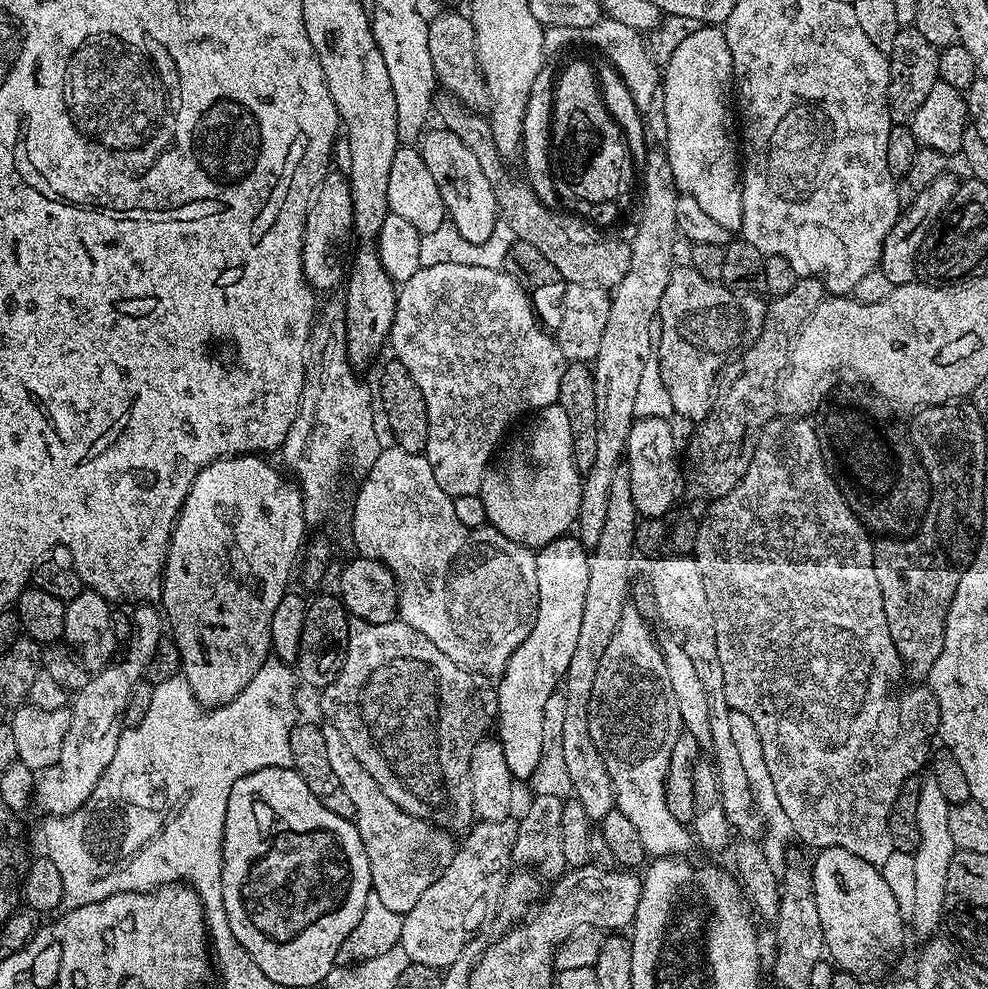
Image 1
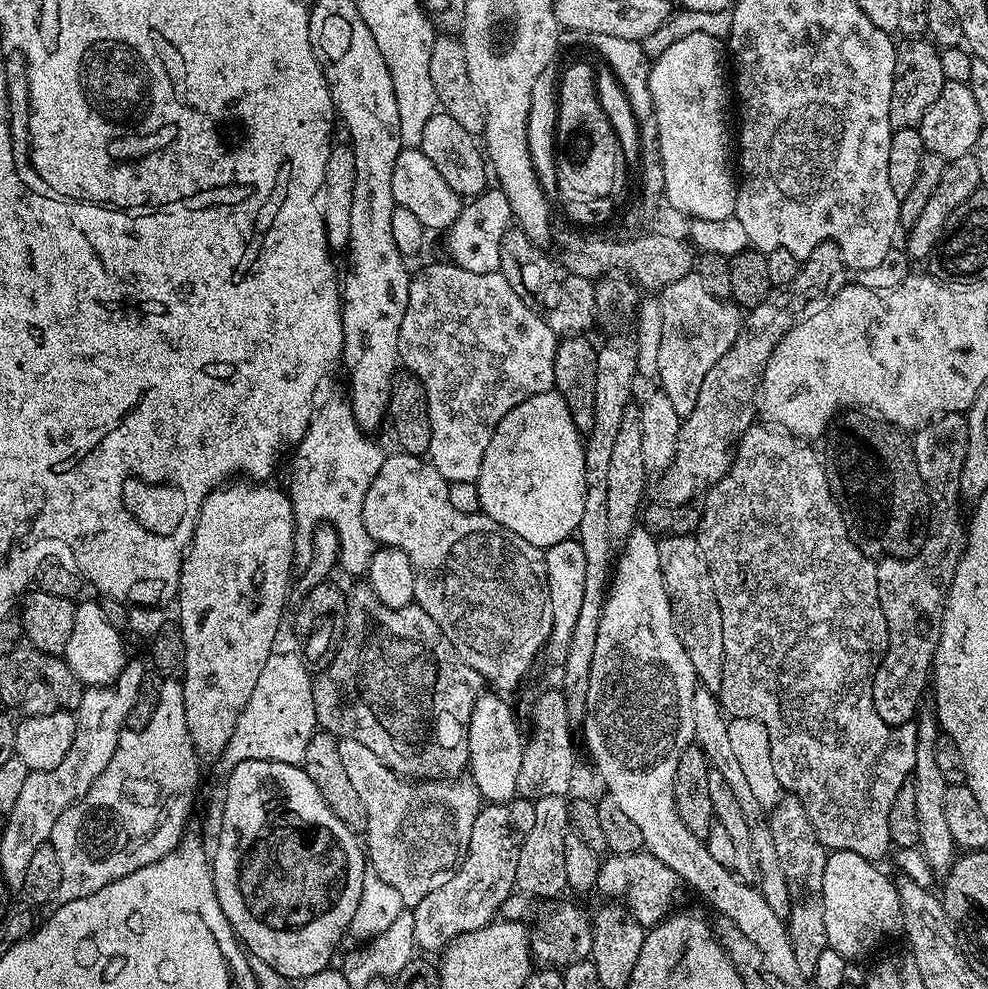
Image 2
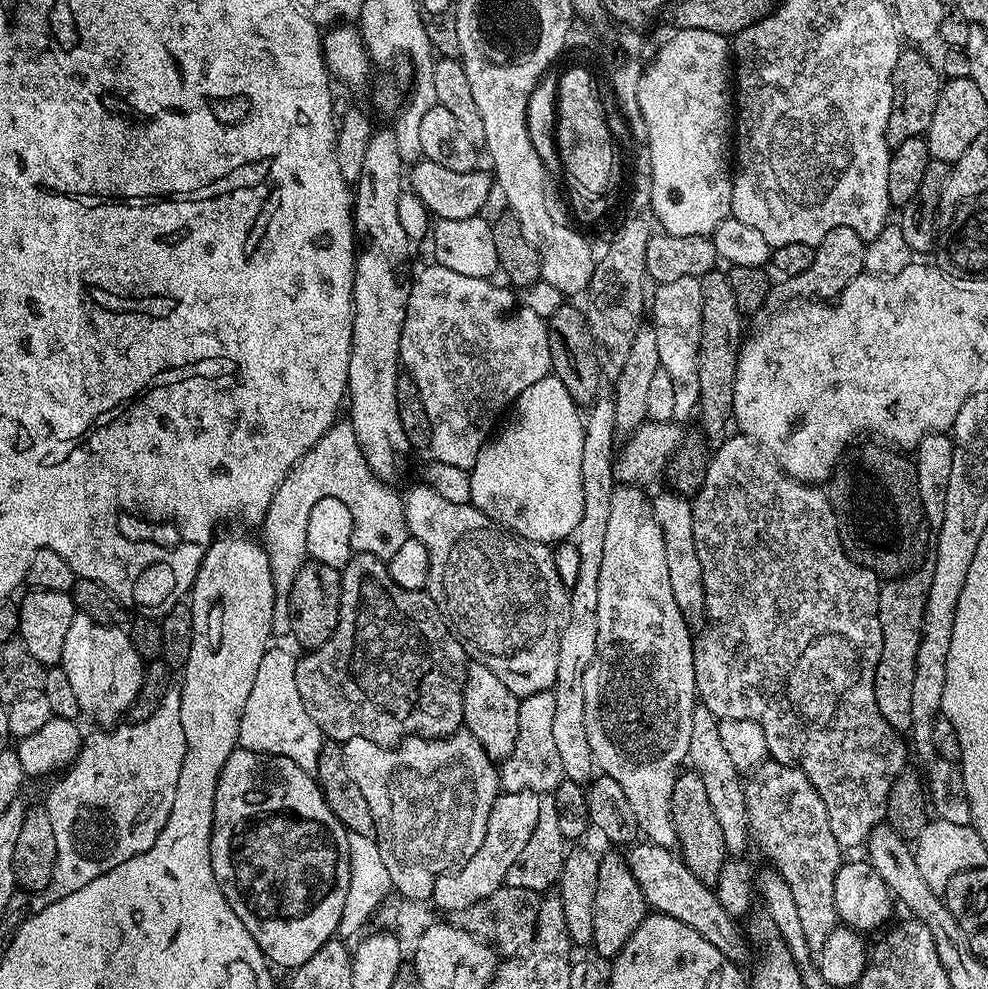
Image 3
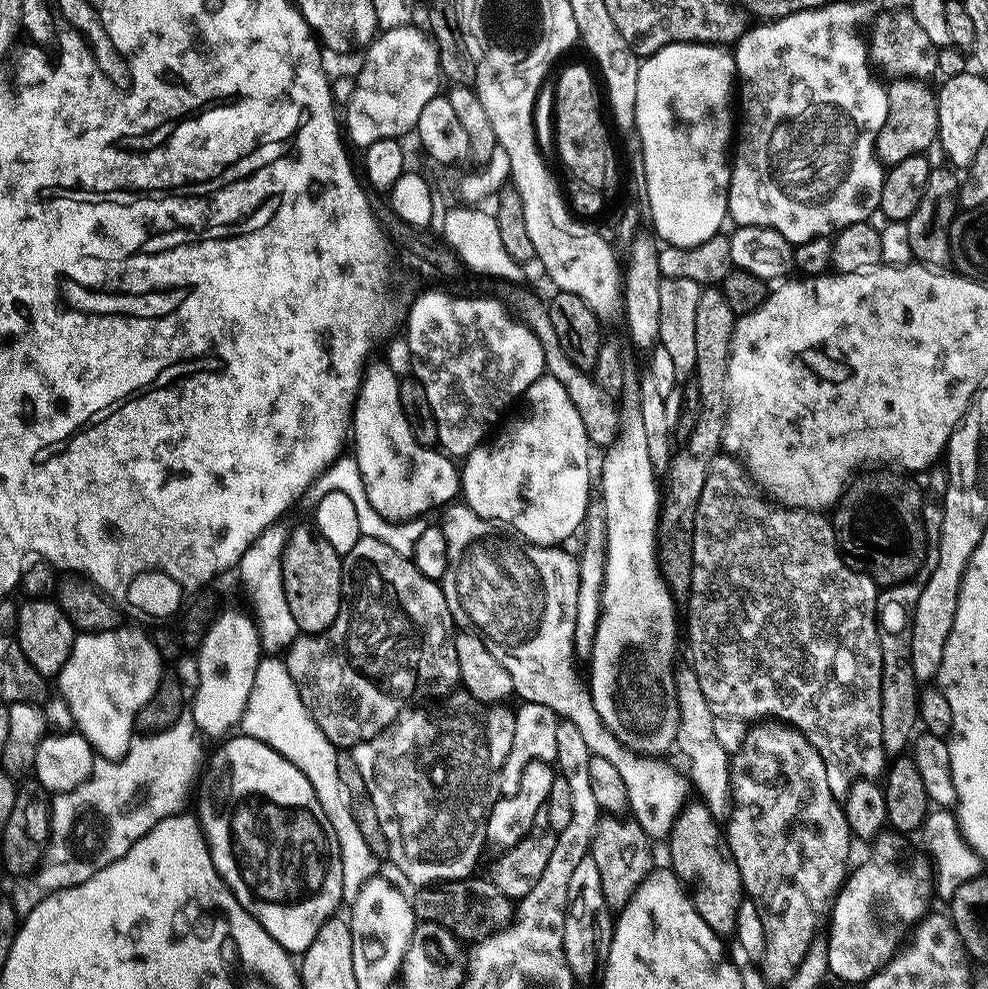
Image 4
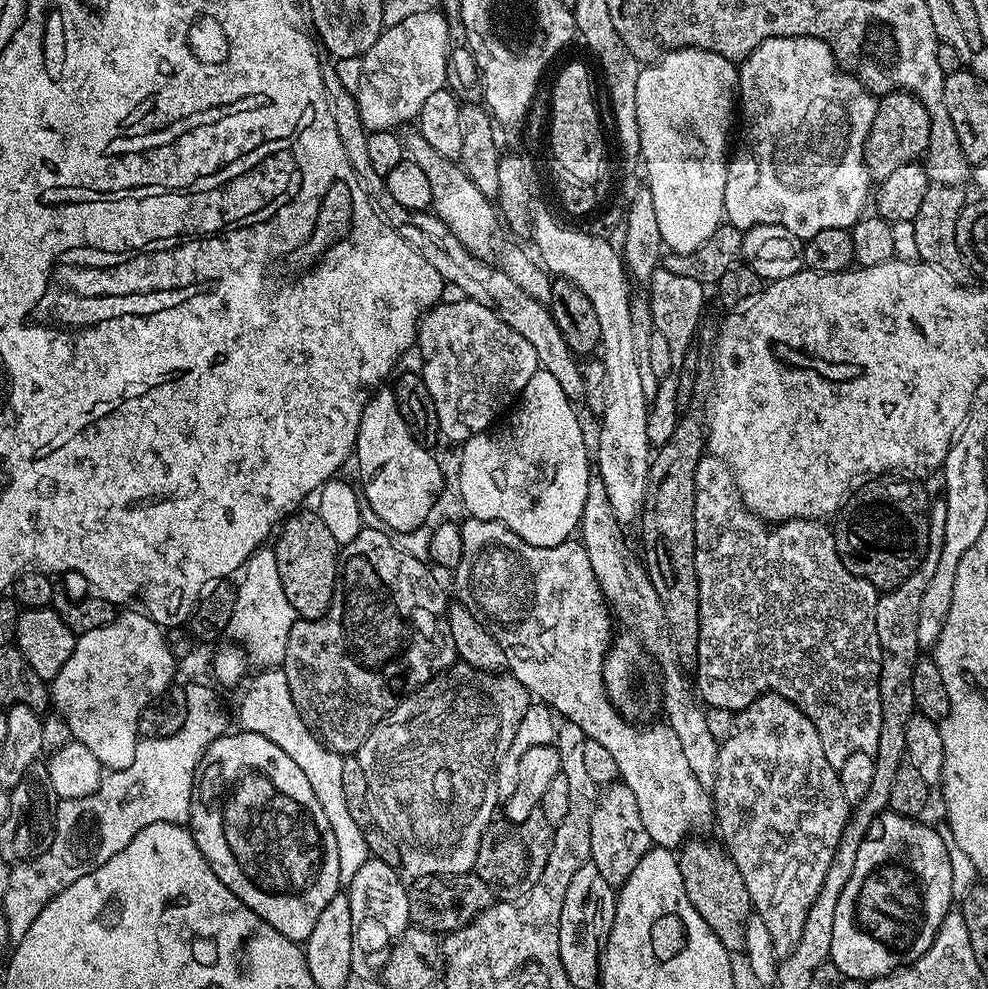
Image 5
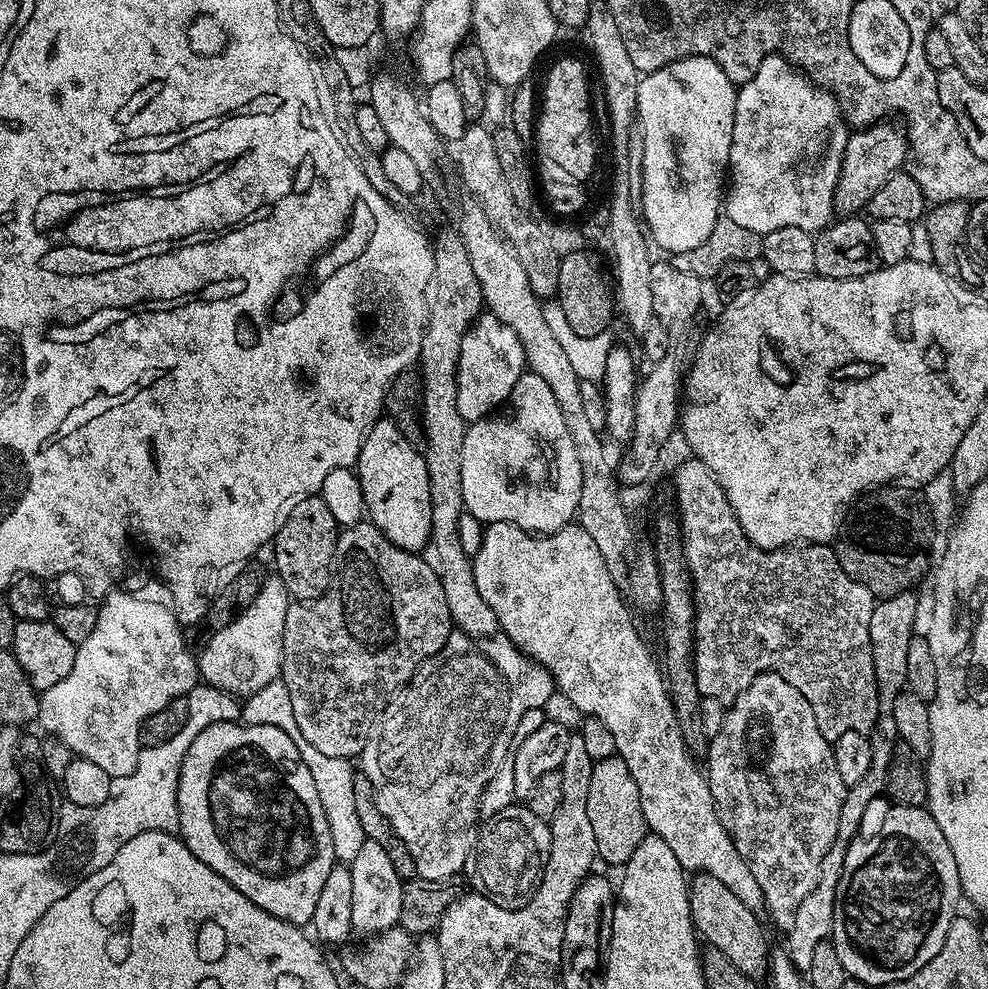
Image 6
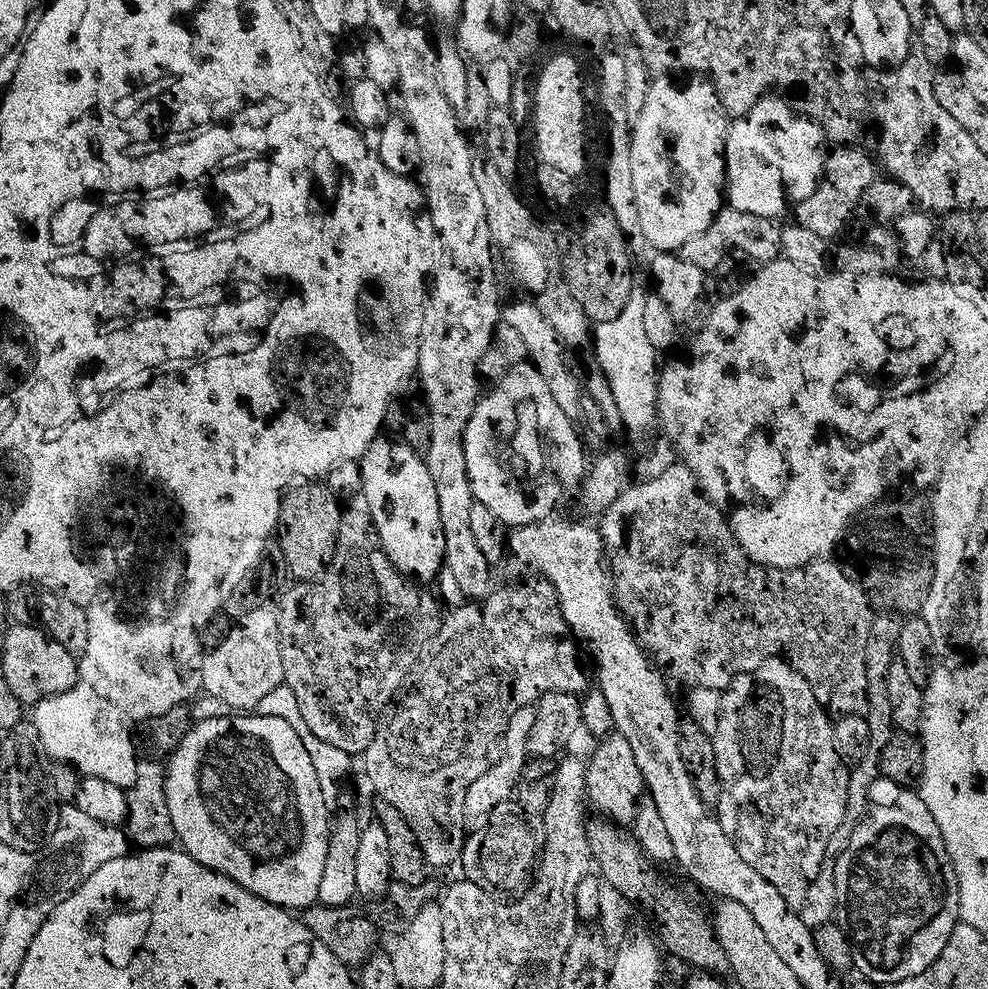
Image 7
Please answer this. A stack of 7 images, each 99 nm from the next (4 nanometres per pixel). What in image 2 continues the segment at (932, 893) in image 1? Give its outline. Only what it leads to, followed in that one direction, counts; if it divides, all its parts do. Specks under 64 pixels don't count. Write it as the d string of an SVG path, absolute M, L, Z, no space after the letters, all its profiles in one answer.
M921 711L915 717L914 735L916 737L916 761L912 767L910 783L914 786L914 802L918 809L918 834L920 843L918 845L925 856L933 873L944 874L952 867L954 857L958 849L956 843L950 838L950 830L946 826L946 790L949 784L946 778L942 778L942 770L934 759L936 742L942 735L942 729L937 721L935 711Z

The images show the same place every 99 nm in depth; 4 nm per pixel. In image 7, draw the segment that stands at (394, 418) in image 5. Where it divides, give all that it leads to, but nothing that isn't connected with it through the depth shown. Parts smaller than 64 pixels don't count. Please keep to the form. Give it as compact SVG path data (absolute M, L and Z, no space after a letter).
M384 439L372 440L358 461L362 470L360 490L363 503L372 515L380 545L392 565L404 576L417 582L432 580L439 572L441 575L446 550L446 538L442 538L442 518L438 518L438 494L434 491L434 481L430 479L430 470L425 466L421 453L406 446L401 440Z

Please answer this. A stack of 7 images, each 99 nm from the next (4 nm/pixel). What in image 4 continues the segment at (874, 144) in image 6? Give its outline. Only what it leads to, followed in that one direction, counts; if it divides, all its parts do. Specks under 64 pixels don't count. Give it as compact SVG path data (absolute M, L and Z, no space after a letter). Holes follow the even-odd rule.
M901 76L887 85L888 113L882 130L878 130L876 156L881 164L891 166L905 158L927 153L928 147L937 143L938 102L934 88L920 78ZM892 83L892 84L891 84Z

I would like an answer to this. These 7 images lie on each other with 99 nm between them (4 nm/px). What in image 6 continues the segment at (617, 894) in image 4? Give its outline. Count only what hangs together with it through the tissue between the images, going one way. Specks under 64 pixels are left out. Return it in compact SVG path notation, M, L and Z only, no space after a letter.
M614 755L593 763L590 774L590 794L586 794L586 814L590 814L590 826L594 826L594 842L597 857L608 864L623 866L630 854L646 835L646 825L642 814L642 802L638 794L638 782L620 756Z

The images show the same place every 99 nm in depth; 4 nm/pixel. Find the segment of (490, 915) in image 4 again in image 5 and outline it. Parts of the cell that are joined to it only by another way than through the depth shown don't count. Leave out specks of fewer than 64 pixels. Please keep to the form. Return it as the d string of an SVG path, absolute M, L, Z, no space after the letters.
M475 871L454 874L453 876L421 876L411 881L408 888L408 918L415 927L425 928L437 934L447 934L466 926L477 916L484 912L494 902L494 894L482 878L476 876Z

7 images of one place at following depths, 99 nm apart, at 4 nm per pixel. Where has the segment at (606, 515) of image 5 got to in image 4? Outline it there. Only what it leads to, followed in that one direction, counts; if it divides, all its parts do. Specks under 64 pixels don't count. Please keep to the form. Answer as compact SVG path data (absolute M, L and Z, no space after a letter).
M684 666L676 672L676 689L678 690L678 708L680 725L676 735L675 747L684 751L688 759L687 775L691 787L699 799L717 818L728 818L732 815L732 762L730 753L722 750L717 735L714 734L714 718L702 686L698 686L698 674L690 666Z

